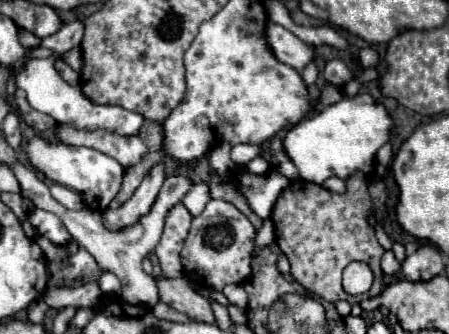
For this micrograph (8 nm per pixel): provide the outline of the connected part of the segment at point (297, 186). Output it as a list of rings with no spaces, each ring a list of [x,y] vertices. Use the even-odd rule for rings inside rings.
[[[362,172],[352,174],[346,186],[348,186],[346,194],[334,194],[318,184],[294,180],[280,194],[272,212],[272,222],[276,228],[276,242],[290,260],[292,276],[308,292],[320,296],[326,302],[346,300],[354,304],[366,298],[376,298],[382,292],[380,258],[384,254],[384,248],[378,244],[374,228],[368,222],[368,218],[372,216],[372,200],[368,196],[364,174]],[[354,260],[366,262],[374,272],[372,290],[360,296],[350,296],[342,288],[342,270]]]

